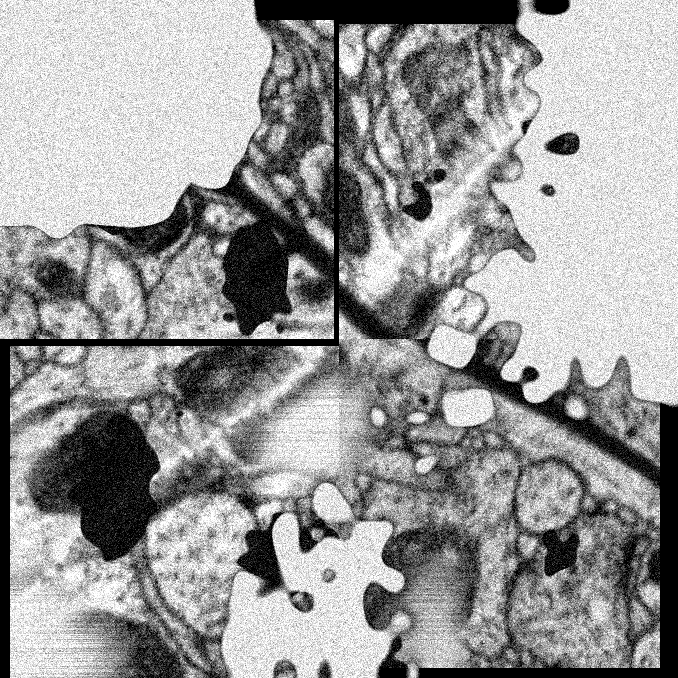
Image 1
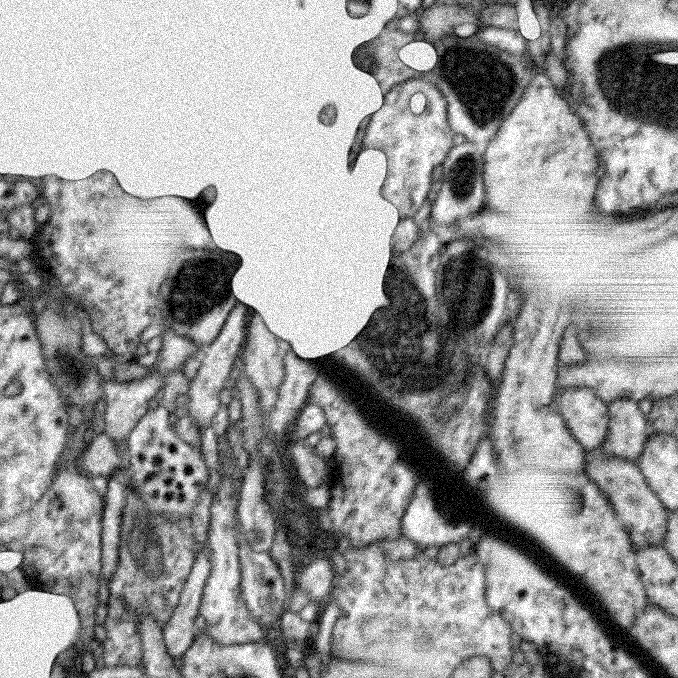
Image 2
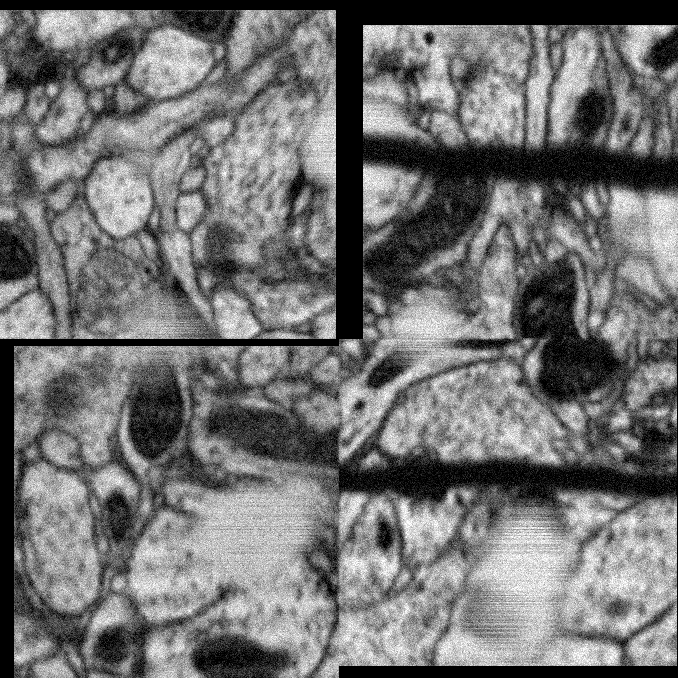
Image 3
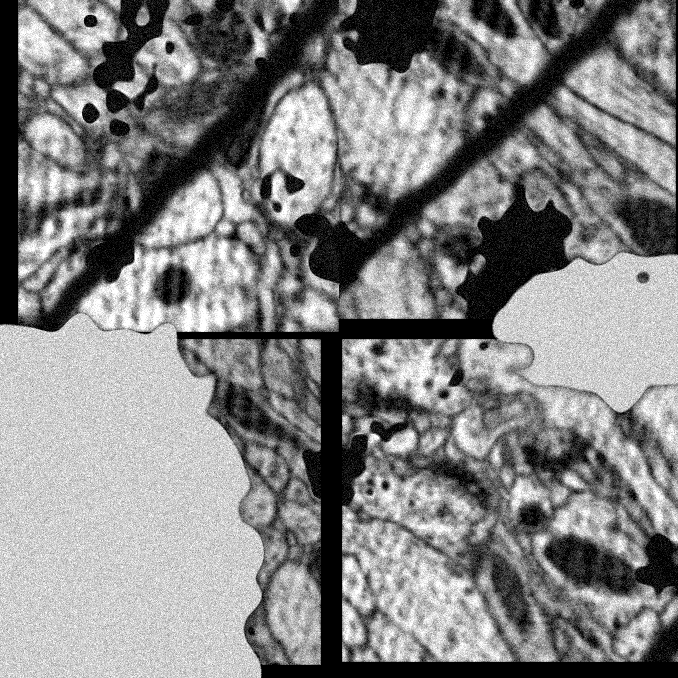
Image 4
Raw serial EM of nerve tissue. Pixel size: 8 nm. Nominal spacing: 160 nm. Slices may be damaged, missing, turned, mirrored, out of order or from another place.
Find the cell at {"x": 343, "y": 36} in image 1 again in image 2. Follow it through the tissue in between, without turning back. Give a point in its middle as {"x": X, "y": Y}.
{"x": 228, "y": 620}

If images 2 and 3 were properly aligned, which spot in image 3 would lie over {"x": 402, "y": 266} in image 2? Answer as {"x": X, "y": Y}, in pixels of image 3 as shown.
{"x": 81, "y": 432}

